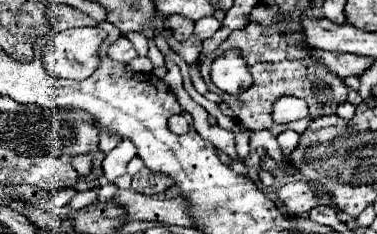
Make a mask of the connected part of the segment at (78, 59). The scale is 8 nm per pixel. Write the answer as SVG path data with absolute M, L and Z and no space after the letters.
M72 28L72 30L64 30L60 34L54 36L54 42L50 42L44 48L44 66L46 72L52 78L88 78L92 76L92 72L98 68L100 62L100 46L102 40L106 40L108 34L106 30L98 28Z

